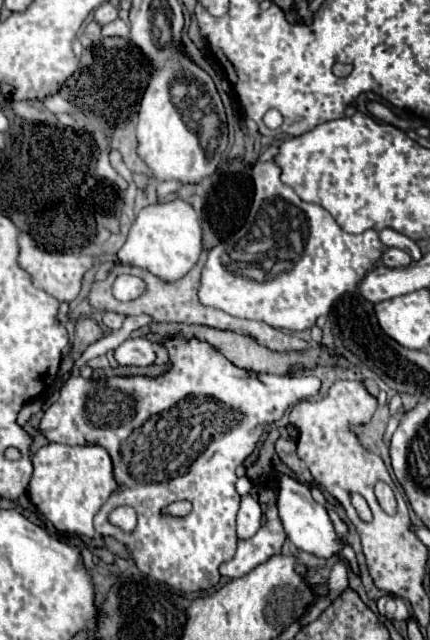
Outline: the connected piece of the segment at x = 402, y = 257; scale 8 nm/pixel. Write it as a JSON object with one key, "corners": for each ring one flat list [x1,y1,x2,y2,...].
{"corners":[[385,249,383,251,383,263,387,267,405,267,411,263,411,257,403,249]]}

